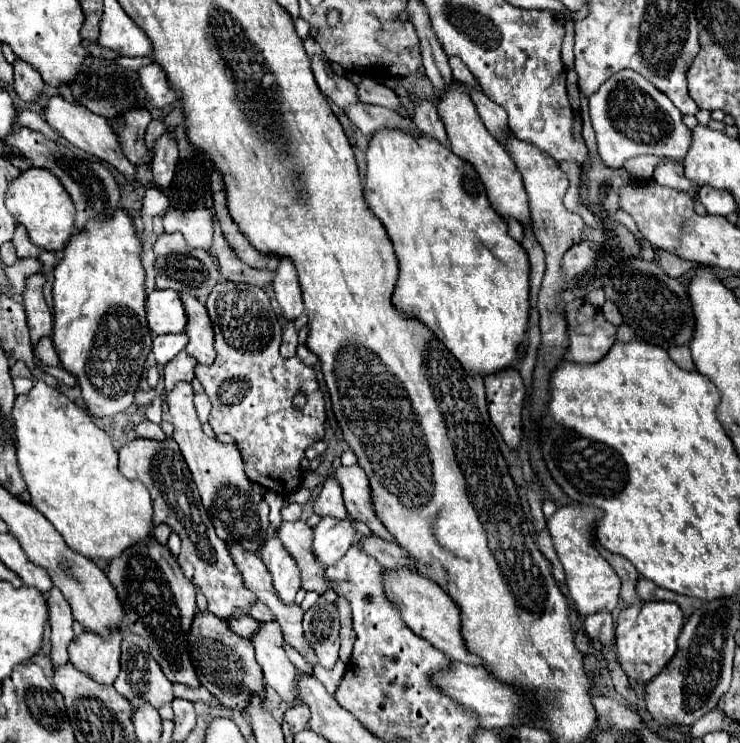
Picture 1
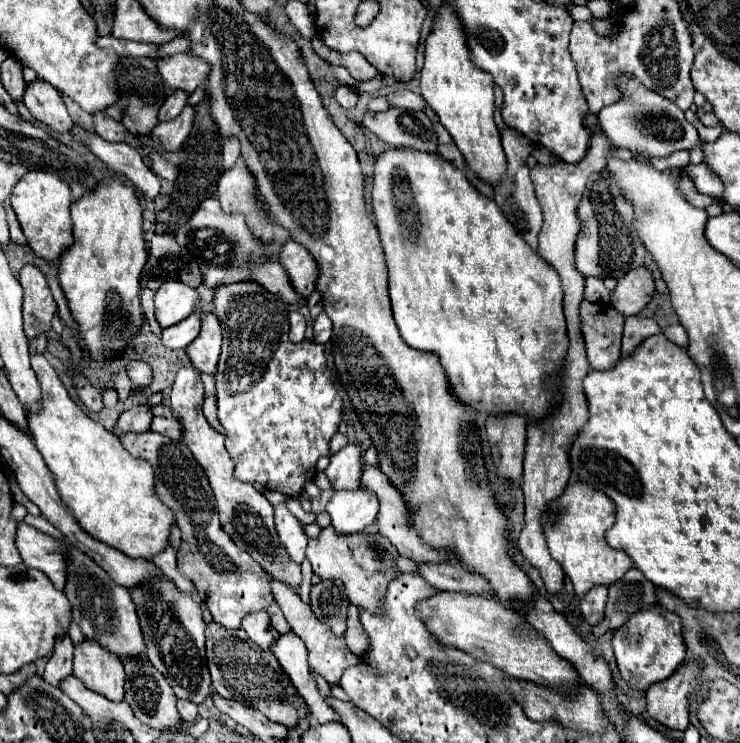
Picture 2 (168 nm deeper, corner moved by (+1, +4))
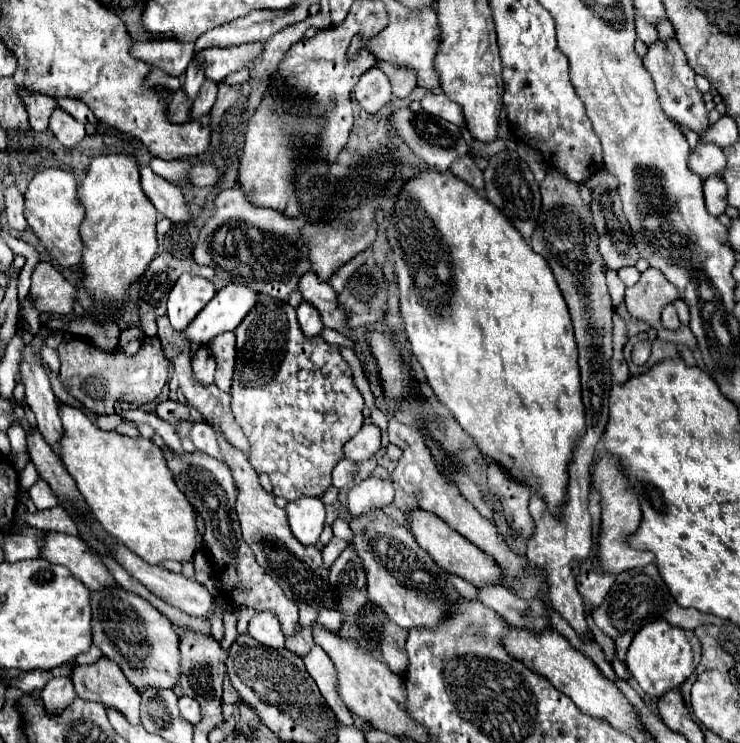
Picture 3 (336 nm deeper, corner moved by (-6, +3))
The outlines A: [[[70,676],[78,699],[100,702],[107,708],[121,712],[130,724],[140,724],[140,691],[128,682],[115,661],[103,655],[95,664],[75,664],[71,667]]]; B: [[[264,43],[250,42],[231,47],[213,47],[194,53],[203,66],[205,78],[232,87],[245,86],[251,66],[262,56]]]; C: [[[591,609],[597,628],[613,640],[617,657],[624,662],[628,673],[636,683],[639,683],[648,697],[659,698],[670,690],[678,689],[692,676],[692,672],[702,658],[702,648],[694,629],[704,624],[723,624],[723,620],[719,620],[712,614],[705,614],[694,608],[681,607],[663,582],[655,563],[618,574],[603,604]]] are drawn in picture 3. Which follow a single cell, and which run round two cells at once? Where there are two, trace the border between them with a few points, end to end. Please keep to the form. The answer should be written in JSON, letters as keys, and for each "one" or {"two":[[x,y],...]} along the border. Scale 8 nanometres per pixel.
{"A":"one","B":{"two":[[250,68],[247,66],[242,67],[232,72],[224,80]]},"C":{"two":[[693,631],[673,625],[666,619],[654,619],[647,623],[632,638],[624,661]]}}

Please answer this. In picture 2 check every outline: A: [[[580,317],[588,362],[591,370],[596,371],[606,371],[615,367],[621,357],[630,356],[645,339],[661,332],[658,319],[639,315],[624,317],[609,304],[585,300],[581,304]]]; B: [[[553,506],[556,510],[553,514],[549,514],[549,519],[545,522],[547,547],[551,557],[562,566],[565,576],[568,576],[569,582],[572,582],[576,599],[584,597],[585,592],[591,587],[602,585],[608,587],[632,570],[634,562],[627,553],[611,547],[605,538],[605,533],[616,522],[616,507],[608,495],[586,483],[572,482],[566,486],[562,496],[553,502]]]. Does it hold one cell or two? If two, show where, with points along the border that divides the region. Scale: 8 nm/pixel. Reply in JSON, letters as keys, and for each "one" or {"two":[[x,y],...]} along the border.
{"A":{"two":[[627,317],[624,320],[622,337],[620,339],[621,356]]},"B":"one"}

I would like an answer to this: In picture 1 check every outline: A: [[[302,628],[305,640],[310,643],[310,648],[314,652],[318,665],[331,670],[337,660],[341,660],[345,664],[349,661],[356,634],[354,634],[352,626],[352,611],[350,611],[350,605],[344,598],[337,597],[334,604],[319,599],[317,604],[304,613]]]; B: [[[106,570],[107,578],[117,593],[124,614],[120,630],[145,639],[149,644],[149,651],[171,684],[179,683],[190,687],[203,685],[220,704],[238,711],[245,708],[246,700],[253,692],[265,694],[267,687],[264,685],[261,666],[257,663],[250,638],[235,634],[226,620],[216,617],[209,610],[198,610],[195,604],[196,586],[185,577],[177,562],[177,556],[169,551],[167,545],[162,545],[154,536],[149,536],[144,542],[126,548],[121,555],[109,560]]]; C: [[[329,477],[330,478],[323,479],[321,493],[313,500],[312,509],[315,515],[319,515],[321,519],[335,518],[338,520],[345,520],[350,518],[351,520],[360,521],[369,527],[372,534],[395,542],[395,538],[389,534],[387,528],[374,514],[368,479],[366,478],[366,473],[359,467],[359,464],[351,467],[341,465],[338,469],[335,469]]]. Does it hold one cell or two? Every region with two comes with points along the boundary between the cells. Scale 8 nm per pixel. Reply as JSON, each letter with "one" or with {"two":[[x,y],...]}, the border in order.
{"A":{"two":[[334,604],[339,619],[338,659]]},"B":{"two":[[197,609],[191,619],[187,634],[187,652],[200,684]]},"C":{"two":[[329,478],[341,489],[341,498],[348,517]]}}

